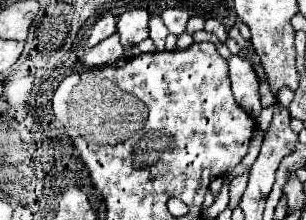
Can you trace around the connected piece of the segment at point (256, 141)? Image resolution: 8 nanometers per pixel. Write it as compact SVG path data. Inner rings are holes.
M258 128L255 129L253 137L249 143L248 153L241 161L242 165L252 166L252 164L254 163L259 154L264 134L265 132L263 132L262 130Z

